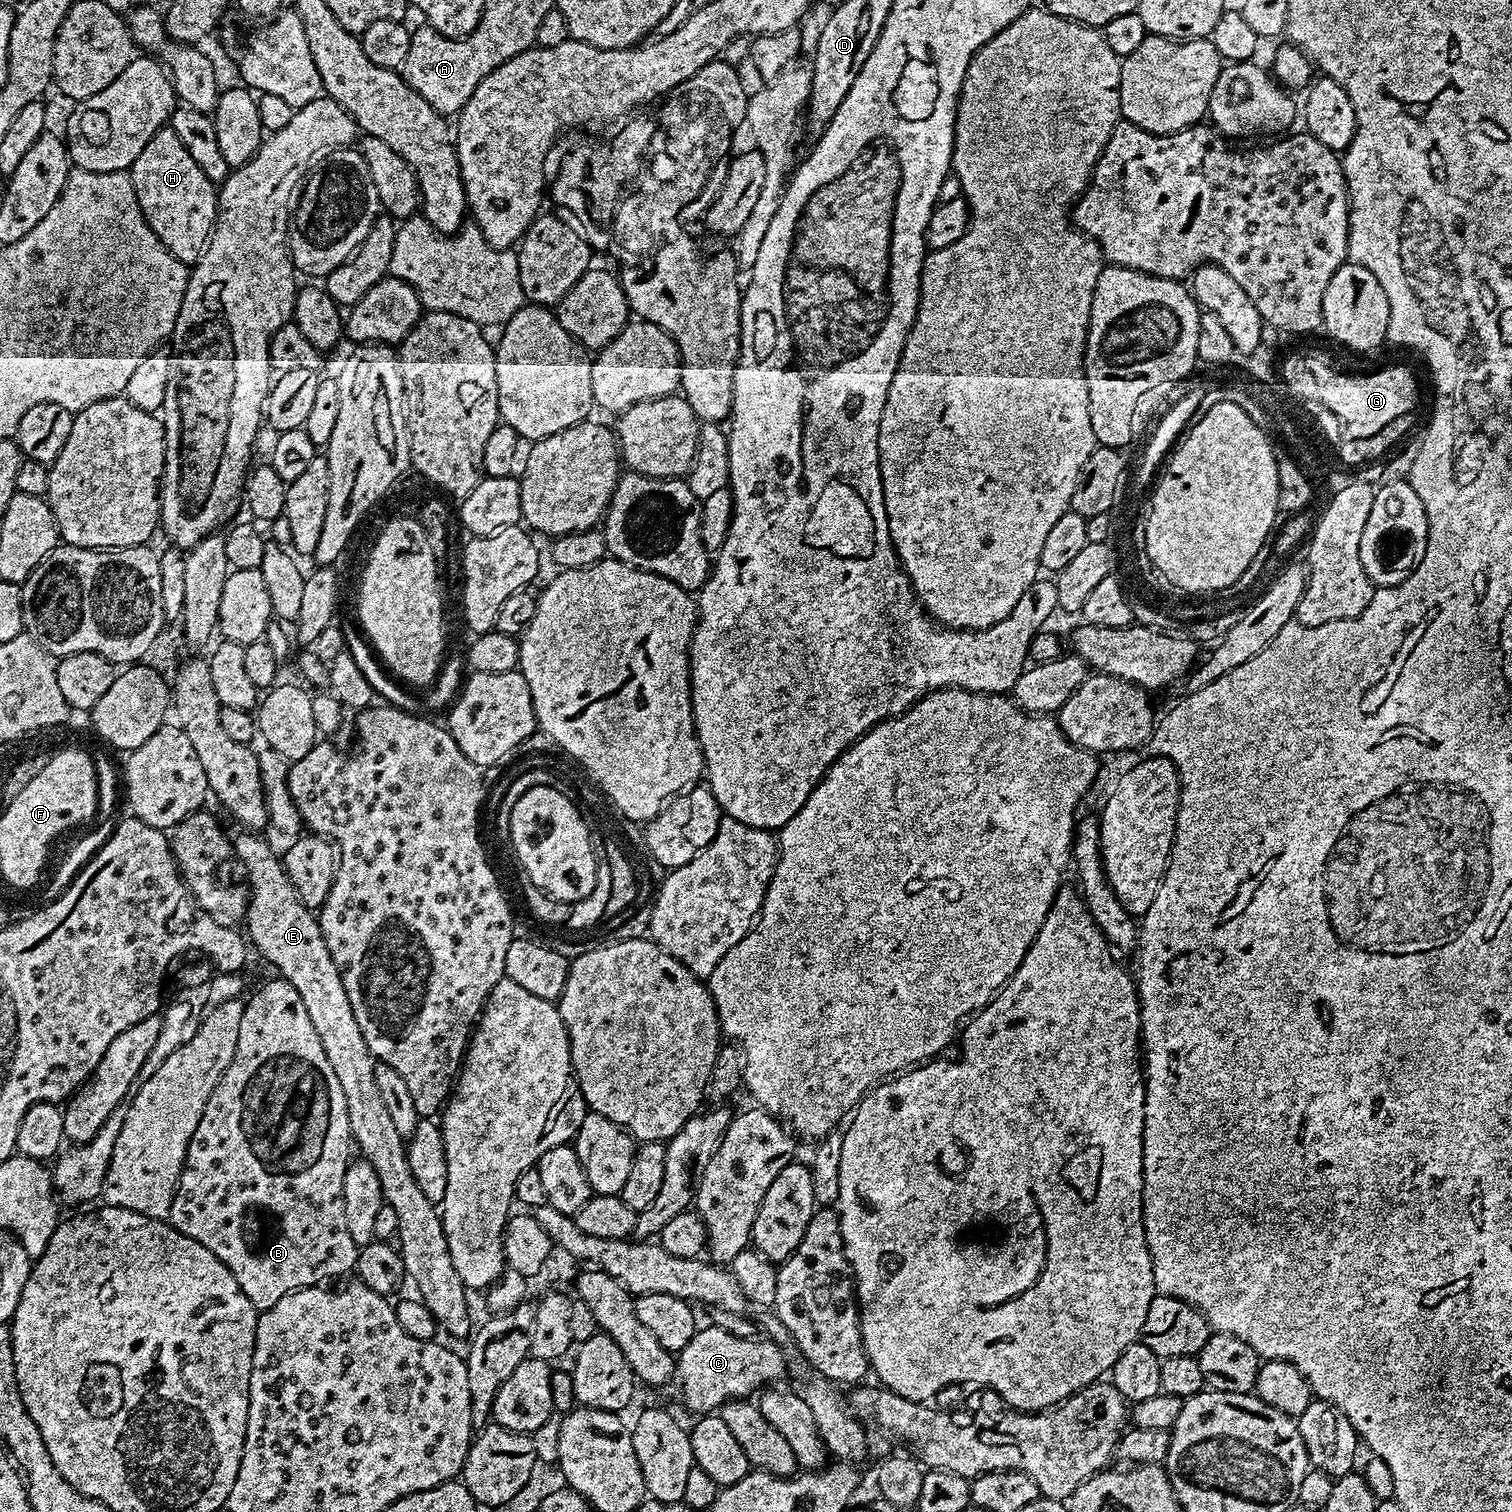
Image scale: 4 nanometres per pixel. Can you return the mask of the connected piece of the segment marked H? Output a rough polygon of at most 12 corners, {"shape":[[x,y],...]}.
{"shape":[[170,126],[130,175],[150,230],[178,262],[208,246],[218,188]]}

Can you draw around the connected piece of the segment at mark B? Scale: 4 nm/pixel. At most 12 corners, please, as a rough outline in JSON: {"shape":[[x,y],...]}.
{"shape":[[247,997],[167,1223],[257,1313],[351,1273],[346,1094]]}

